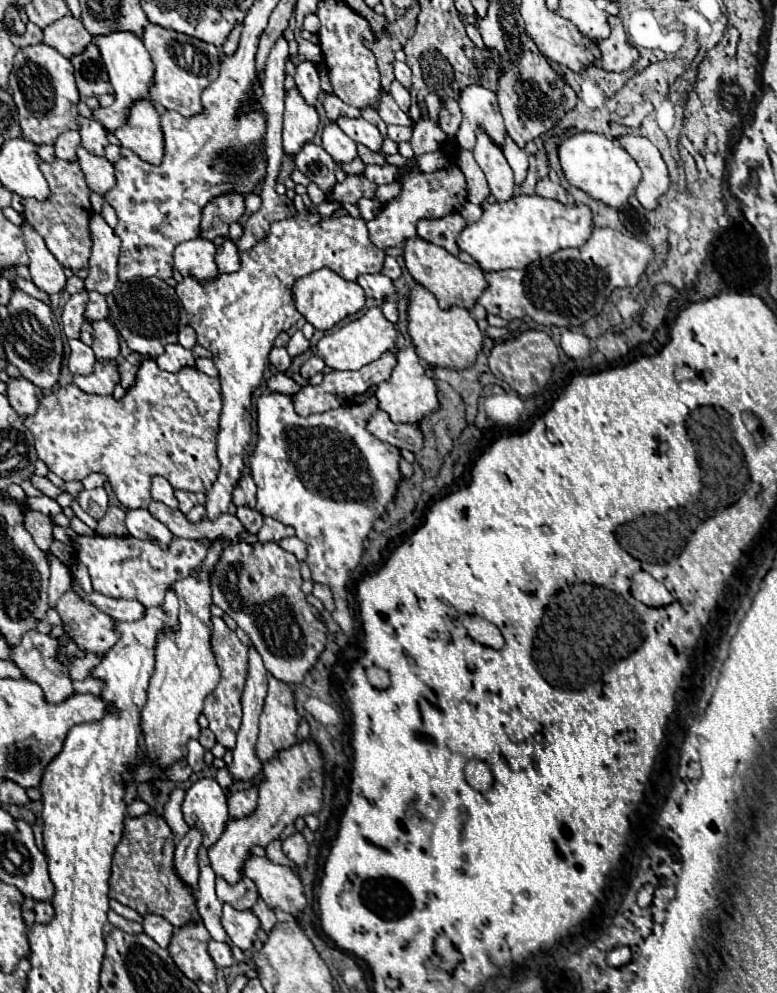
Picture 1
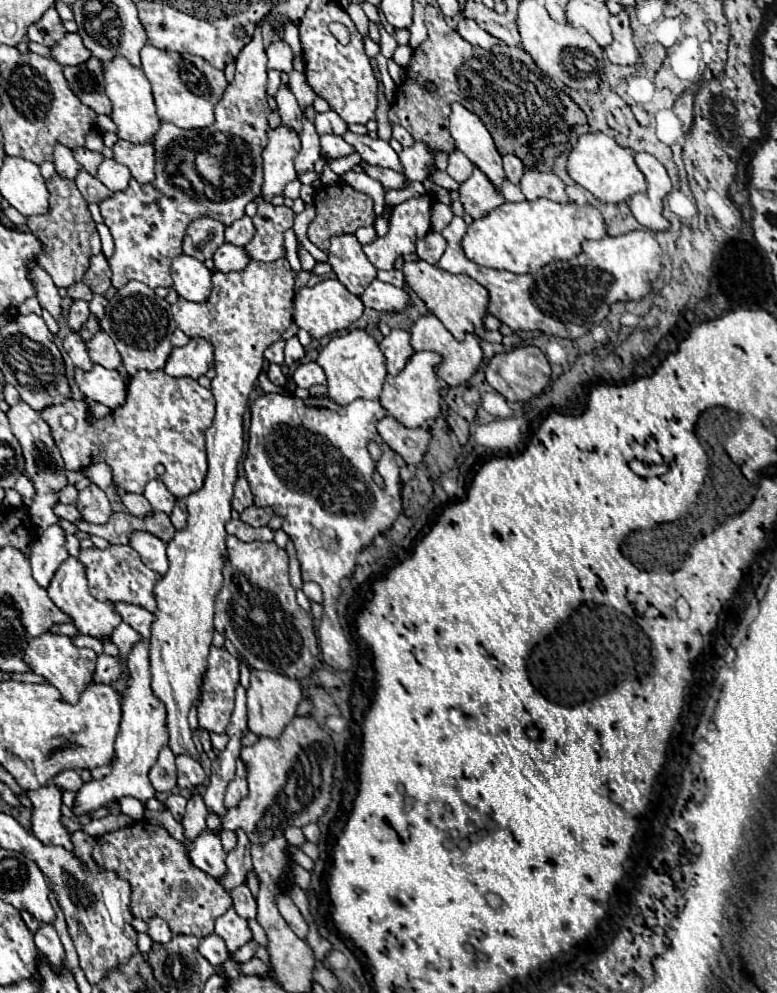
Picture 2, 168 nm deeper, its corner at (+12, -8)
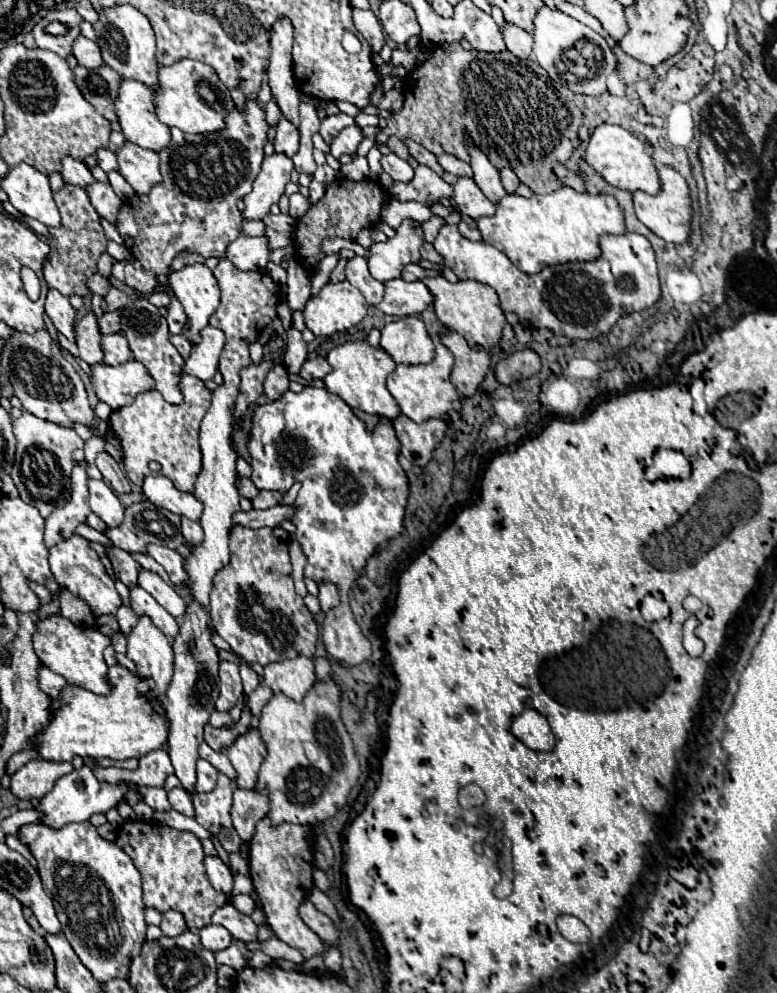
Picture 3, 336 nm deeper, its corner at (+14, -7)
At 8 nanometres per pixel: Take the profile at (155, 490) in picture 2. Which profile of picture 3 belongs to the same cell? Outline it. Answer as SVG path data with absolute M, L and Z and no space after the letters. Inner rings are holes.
M151 475L143 483L143 495L147 501L151 501L157 507L165 507L171 513L189 517L197 521L201 517L201 503L191 493L181 493L173 487L173 483L167 477Z

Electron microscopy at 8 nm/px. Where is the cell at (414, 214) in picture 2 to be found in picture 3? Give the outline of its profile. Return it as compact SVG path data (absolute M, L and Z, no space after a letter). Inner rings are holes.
M405 219L397 229L395 237L385 243L373 243L369 247L369 273L377 281L389 281L401 275L403 265L417 263L421 259L419 249L425 243L421 223L415 219Z

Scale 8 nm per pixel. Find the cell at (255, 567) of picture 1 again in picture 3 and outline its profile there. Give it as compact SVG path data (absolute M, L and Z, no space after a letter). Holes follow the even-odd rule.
M233 527L229 537L229 547L231 547L231 563L217 573L211 591L209 615L215 633L221 635L231 645L231 649L237 651L247 663L257 661L263 667L273 661L295 659L297 655L313 657L317 643L317 625L313 621L313 615L305 607L303 597L299 597L293 587L287 545L281 539L277 539L269 527L257 531L245 527Z

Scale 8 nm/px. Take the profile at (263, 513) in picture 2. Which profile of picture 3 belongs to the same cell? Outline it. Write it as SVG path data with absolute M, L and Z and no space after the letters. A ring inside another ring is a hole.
M259 491L259 495L251 503L253 503L253 509L269 509L279 505L281 499L283 499L283 493L279 491Z

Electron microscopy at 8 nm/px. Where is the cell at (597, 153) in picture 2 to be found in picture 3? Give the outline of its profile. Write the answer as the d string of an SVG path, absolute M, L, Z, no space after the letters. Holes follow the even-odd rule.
M599 125L593 129L589 137L587 151L583 155L587 165L595 169L609 185L623 189L623 191L645 191L649 195L659 193L659 175L655 169L655 163L647 151L647 145L633 133L617 127L617 125Z

